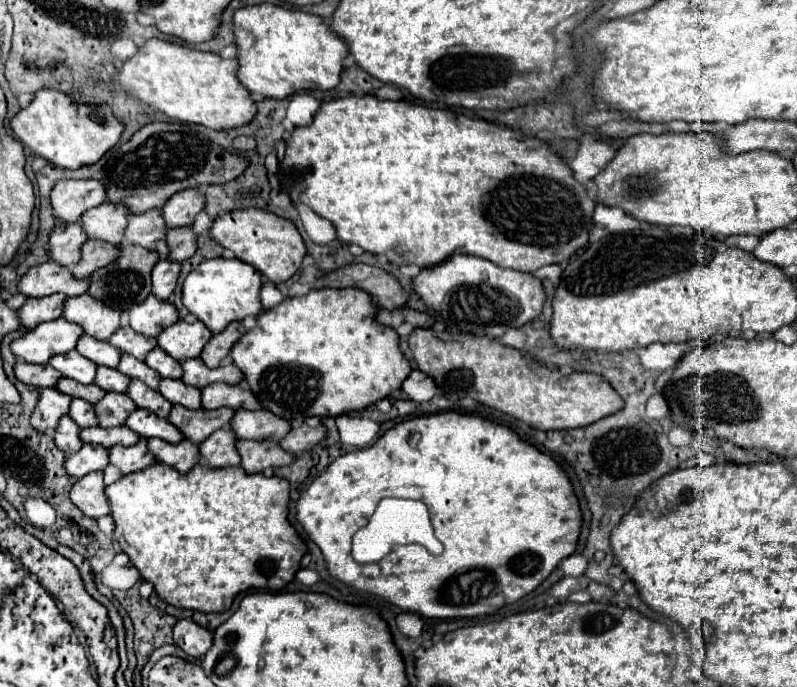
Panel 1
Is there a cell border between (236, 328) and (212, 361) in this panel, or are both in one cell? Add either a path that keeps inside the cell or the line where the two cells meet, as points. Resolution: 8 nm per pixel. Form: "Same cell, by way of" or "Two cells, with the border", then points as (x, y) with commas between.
Same cell, by way of (212, 350)

